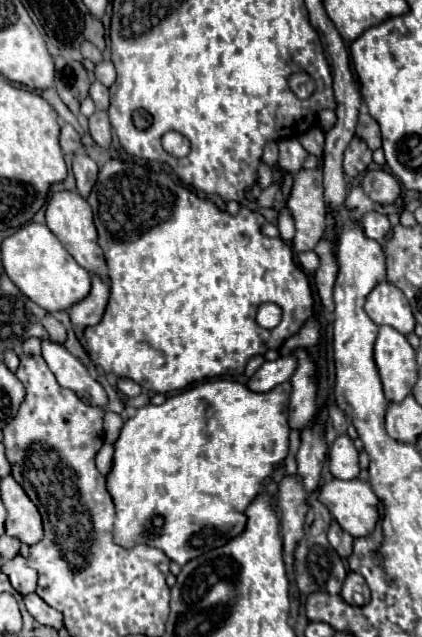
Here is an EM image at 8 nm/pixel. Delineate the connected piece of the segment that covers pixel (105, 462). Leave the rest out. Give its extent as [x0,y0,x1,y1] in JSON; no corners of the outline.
[97,442,113,476]

